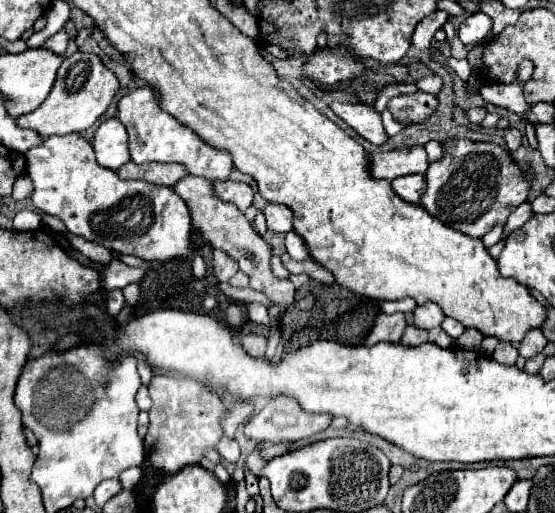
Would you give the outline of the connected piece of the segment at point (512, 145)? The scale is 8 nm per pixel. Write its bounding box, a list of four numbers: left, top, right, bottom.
[505,127,523,151]

